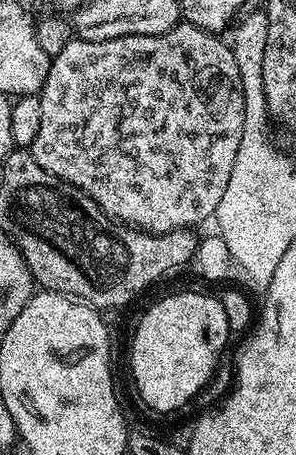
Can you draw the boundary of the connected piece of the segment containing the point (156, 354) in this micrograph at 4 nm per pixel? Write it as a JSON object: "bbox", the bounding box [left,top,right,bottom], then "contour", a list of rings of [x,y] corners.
{"bbox":[130,293,232,413],"contour":[[[170,293],[167,297],[159,299],[155,305],[150,305],[146,309],[146,314],[138,321],[138,326],[134,329],[134,338],[130,341],[130,373],[134,376],[134,385],[138,388],[138,397],[150,409],[155,409],[158,413],[174,413],[177,409],[182,409],[206,384],[210,381],[210,376],[214,373],[214,368],[218,365],[218,360],[222,357],[222,352],[226,349],[226,340],[232,336],[232,330],[228,323],[228,315],[224,315],[224,307],[218,302],[217,296],[209,297],[206,293]]]}

